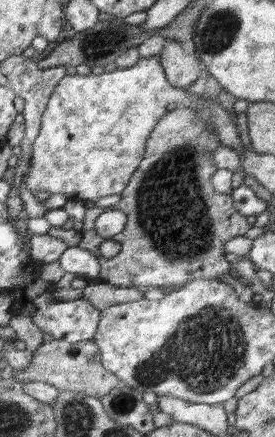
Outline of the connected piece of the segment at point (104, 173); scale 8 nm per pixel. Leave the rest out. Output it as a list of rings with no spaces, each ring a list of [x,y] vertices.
[[[159,55],[140,59],[135,65],[126,69],[117,68],[111,73],[102,75],[68,75],[54,87],[46,109],[41,117],[41,128],[33,144],[33,156],[29,167],[26,186],[36,195],[37,191],[48,191],[51,194],[66,195],[70,201],[95,201],[106,195],[121,194],[133,173],[140,167],[145,155],[145,144],[150,138],[158,120],[170,103],[179,103],[181,107],[202,109],[207,119],[212,117],[212,125],[218,131],[220,139],[226,147],[233,147],[240,160],[244,157],[245,149],[238,136],[238,130],[230,118],[230,114],[220,106],[215,99],[206,102],[198,97],[172,97],[186,95],[184,88],[169,85],[166,70]]]

